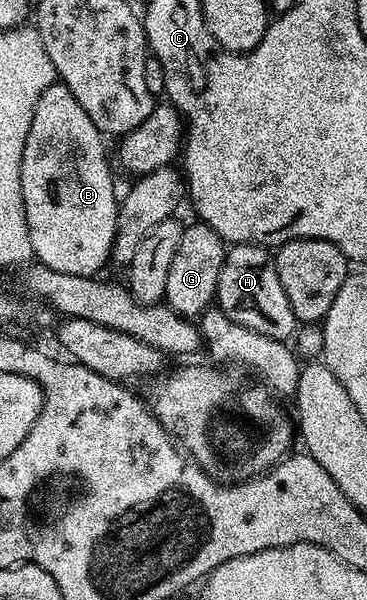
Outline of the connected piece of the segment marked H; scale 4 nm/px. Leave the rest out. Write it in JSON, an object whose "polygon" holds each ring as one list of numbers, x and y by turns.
{"polygon":[[240,242,228,249,219,277,217,306,229,316,229,320,237,320,237,324,245,324,245,328,253,328,253,332,261,332,270,338,287,340,297,330,293,308,289,308,289,296,285,296,285,288,281,288,281,276,277,276,272,251,254,242]]}

